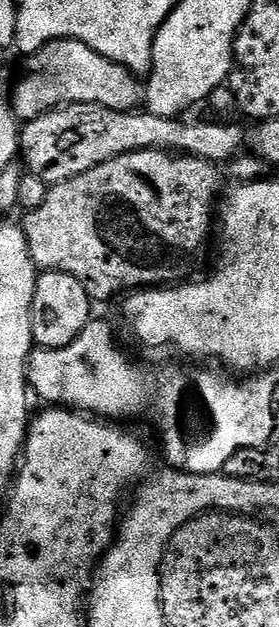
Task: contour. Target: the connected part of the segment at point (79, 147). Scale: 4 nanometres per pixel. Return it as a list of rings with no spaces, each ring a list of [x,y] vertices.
[[[65,104],[58,109],[49,109],[32,121],[23,122],[19,156],[27,172],[40,176],[47,183],[55,183],[85,173],[135,149],[175,151],[180,155],[202,157],[213,163],[225,163],[245,148],[246,133],[236,125],[184,120],[188,119],[159,117],[147,111],[107,109],[98,104]]]

